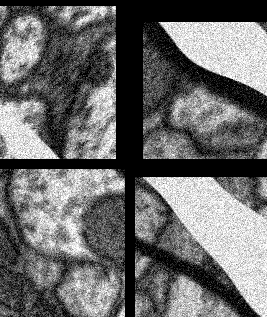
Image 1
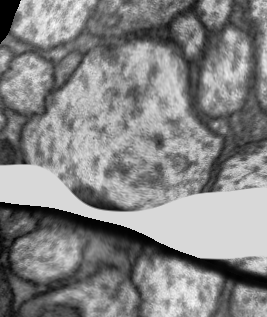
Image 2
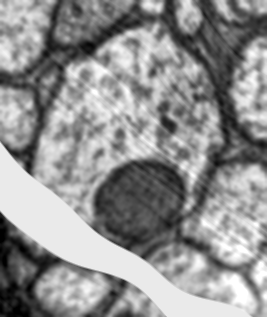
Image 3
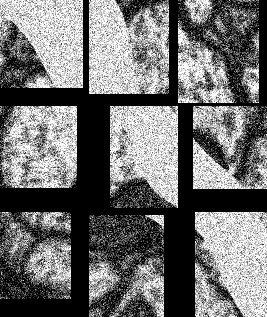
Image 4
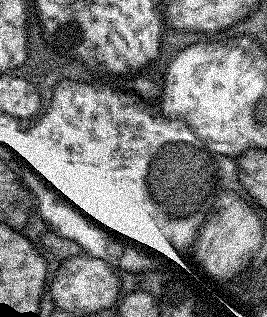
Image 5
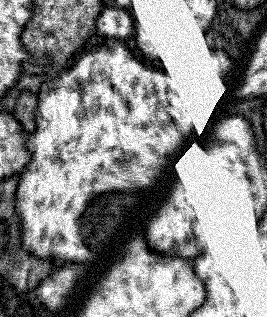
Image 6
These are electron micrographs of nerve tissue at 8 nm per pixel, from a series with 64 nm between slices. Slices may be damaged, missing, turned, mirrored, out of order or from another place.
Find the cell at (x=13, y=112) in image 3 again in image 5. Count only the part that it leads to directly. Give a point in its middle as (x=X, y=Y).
(x=85, y=283)

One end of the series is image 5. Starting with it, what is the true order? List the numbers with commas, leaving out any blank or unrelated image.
5, 1, 6, 2, 4, 3

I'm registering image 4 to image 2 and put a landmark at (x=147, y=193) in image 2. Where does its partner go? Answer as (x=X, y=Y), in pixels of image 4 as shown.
(x=207, y=113)

